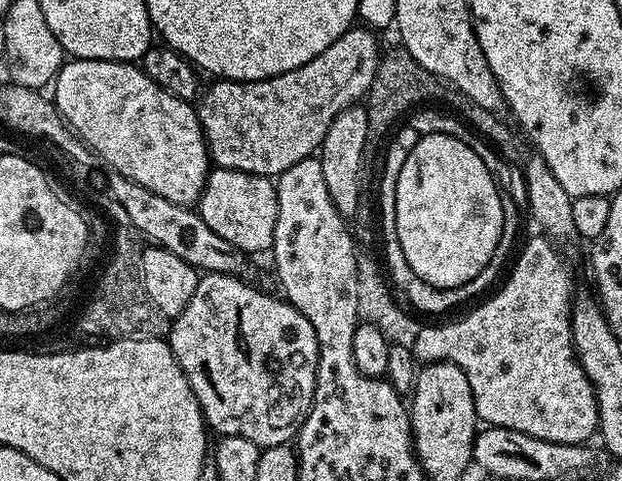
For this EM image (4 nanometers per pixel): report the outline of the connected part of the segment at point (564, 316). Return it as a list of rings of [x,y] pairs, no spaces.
[[[541,234],[527,241],[525,249],[517,256],[517,265],[509,281],[486,304],[479,305],[462,320],[453,320],[438,328],[423,326],[412,350],[418,361],[434,364],[446,360],[467,374],[478,421],[495,428],[510,428],[547,442],[584,445],[588,436],[598,431],[597,395],[583,366],[577,361],[577,351],[573,349],[569,321],[569,309],[575,299],[573,276],[556,247],[558,245],[552,239]]]

